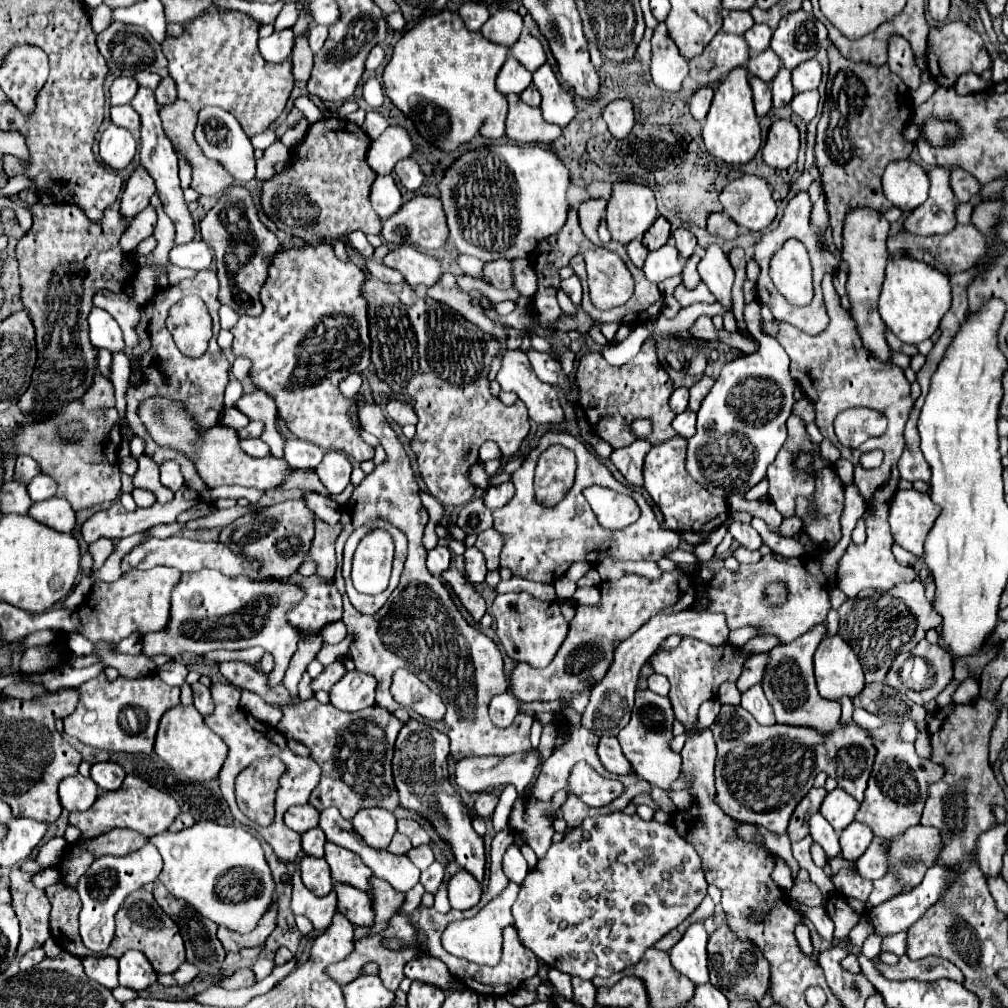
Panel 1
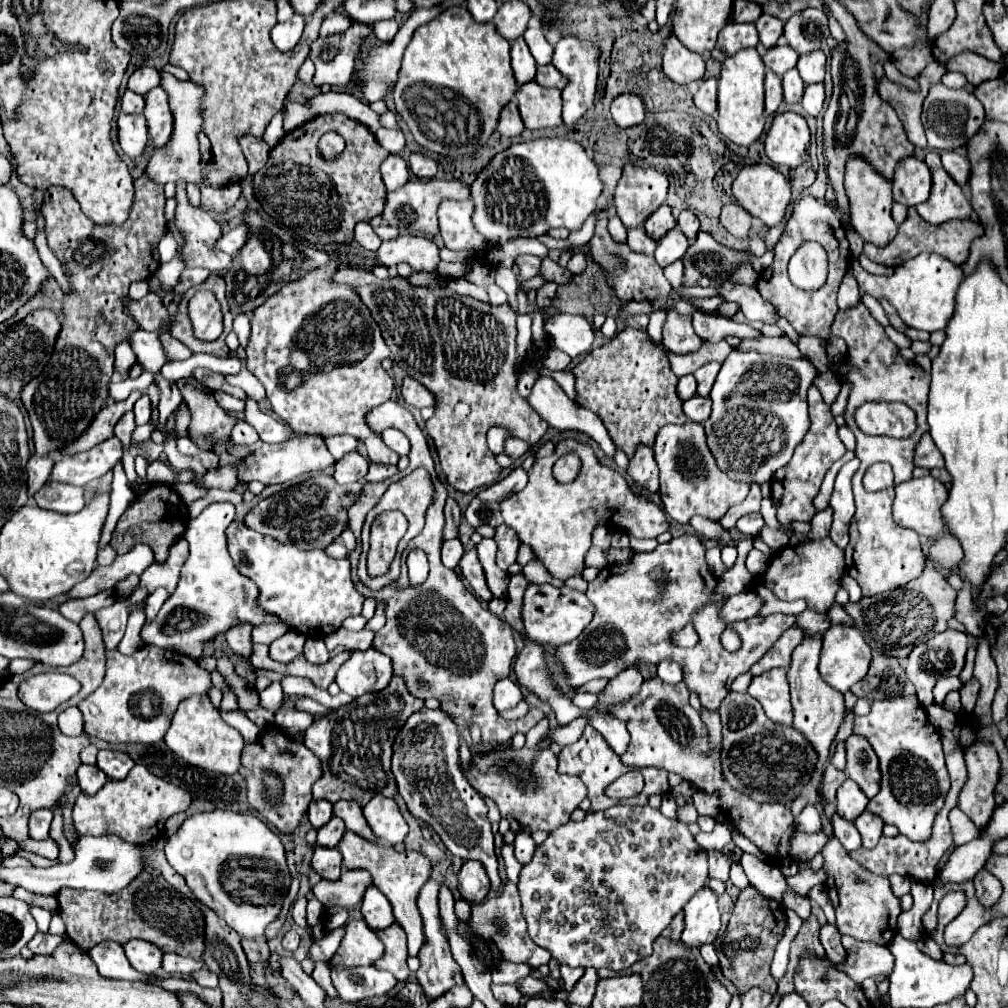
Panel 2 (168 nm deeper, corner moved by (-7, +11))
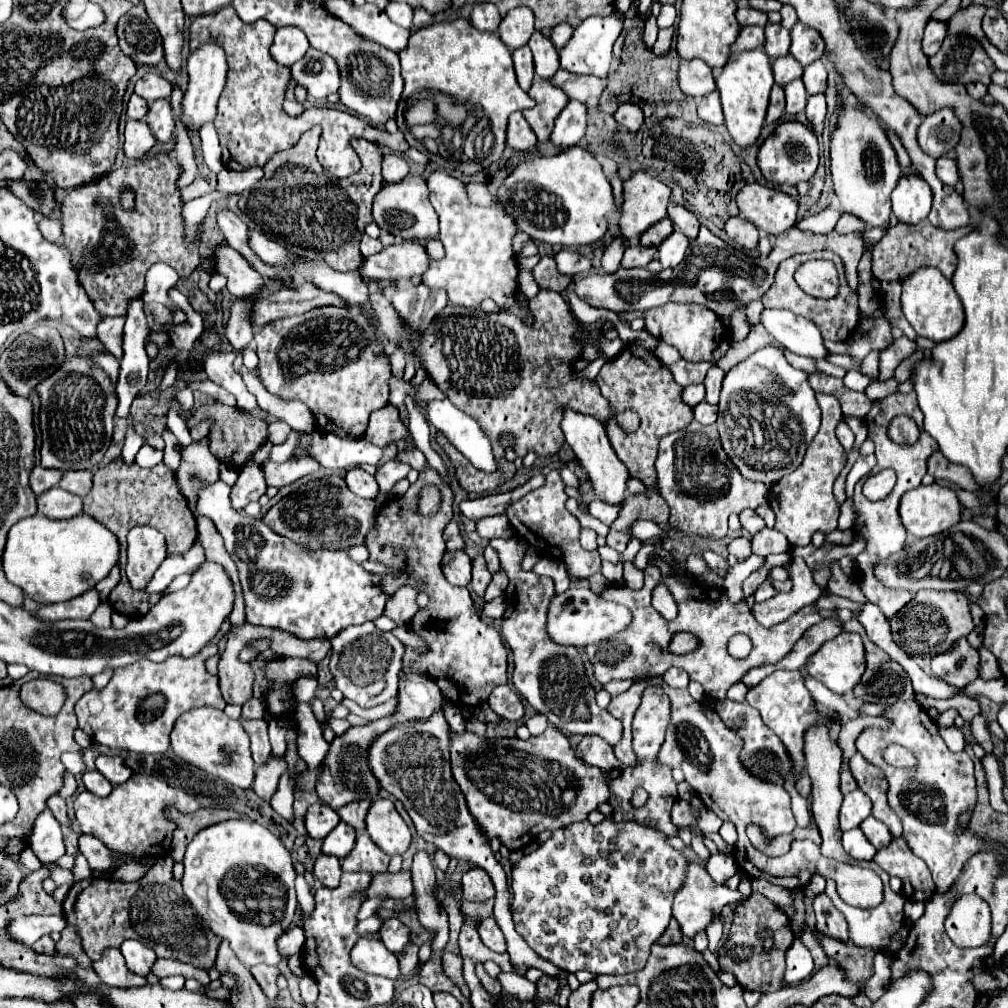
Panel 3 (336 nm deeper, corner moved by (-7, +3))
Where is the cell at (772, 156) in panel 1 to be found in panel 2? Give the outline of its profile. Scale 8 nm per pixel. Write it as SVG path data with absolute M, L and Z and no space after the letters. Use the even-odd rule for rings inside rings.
M783 112L783 114L777 114L771 122L771 128L765 136L765 154L769 156L769 160L773 164L797 168L809 160L809 154L807 154L809 142L811 142L811 132L809 132L805 118L795 114L795 112Z

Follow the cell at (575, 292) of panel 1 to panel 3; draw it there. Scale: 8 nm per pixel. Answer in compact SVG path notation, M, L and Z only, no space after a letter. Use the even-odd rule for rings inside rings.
M561 250L555 256L557 262L557 272L561 272L563 276L577 276L577 274L587 274L591 270L591 262L589 258L571 252L571 250Z

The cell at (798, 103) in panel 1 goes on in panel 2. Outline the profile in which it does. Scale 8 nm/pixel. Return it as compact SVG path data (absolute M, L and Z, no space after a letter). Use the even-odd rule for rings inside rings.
M809 84L805 88L805 94L803 94L803 110L809 114L809 116L817 116L821 112L821 106L823 106L823 84Z

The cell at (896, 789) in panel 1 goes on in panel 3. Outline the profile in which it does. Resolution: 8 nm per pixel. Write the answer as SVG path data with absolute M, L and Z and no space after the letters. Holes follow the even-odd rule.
M913 698L887 706L881 716L889 720L889 728L865 728L855 742L857 752L885 772L889 782L889 806L897 812L903 824L903 838L915 856L925 860L925 864L931 868L935 886L939 892L943 892L955 882L969 856L985 848L1005 854L1007 848L989 846L967 830L959 830L957 814L963 810L973 810L977 802L973 760L965 752L955 754L945 746L935 720L931 720L931 716ZM891 744L911 750L917 758L917 766L895 768L887 764L883 760L883 752Z

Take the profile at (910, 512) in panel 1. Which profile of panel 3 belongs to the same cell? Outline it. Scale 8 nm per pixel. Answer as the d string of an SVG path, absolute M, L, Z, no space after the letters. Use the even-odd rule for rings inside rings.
M939 484L919 486L903 494L899 516L905 530L917 538L927 538L949 530L959 522L961 506L951 488Z

